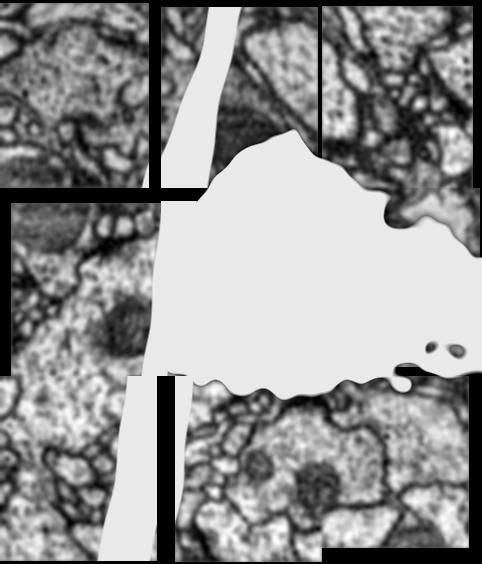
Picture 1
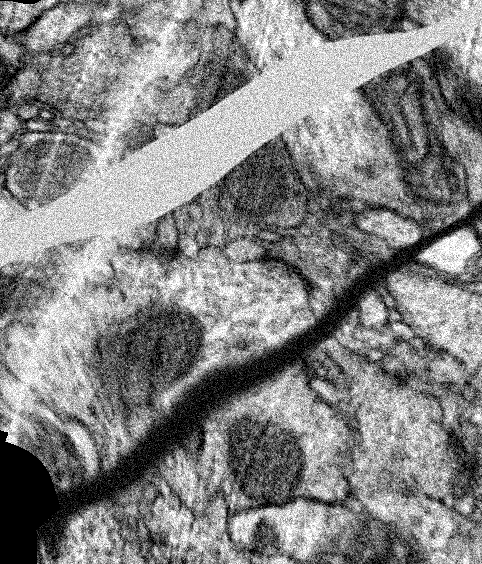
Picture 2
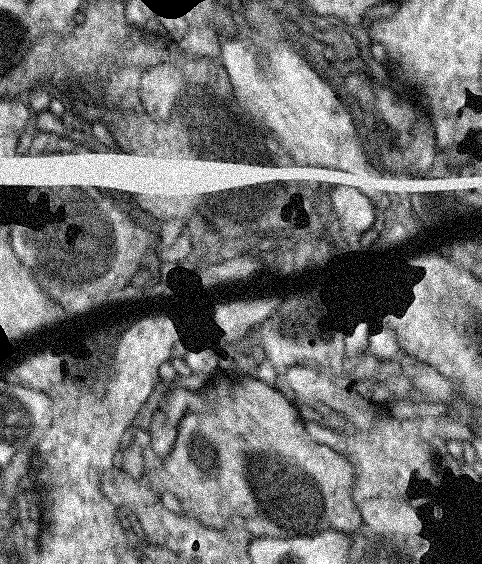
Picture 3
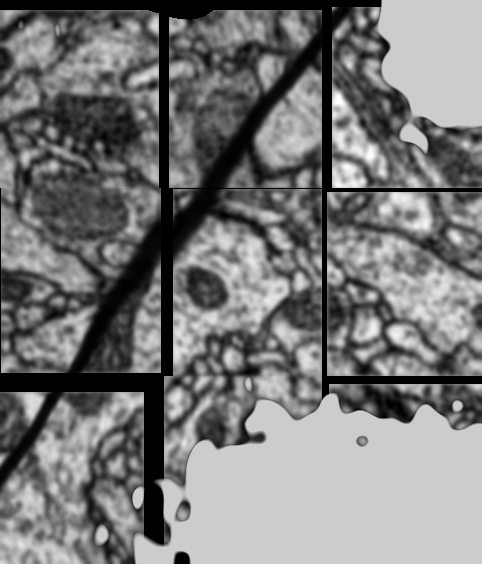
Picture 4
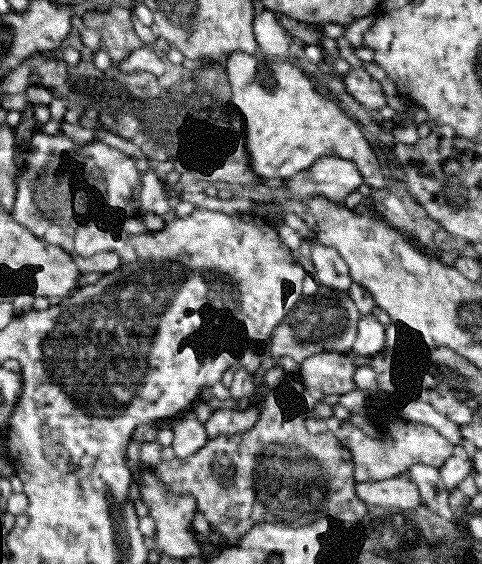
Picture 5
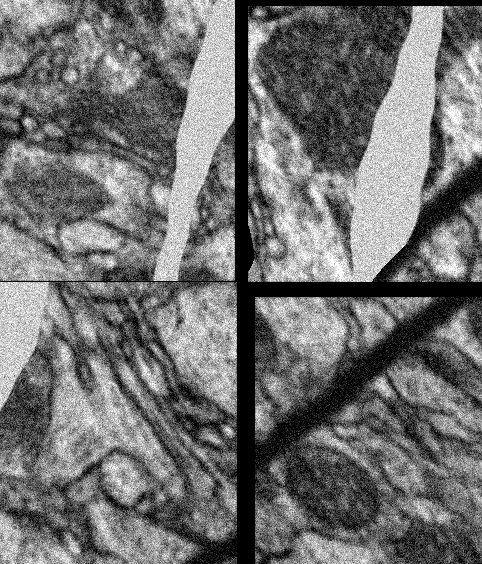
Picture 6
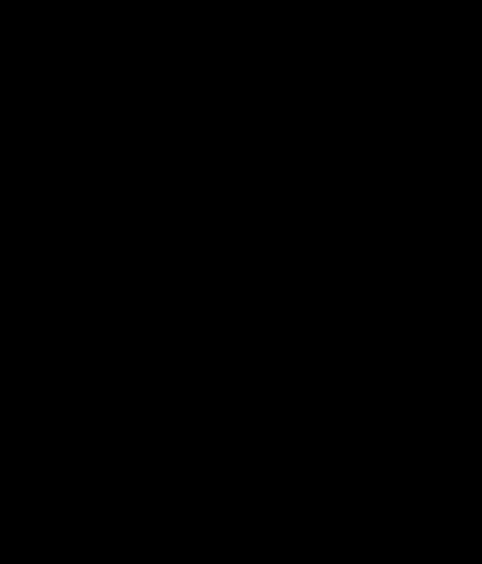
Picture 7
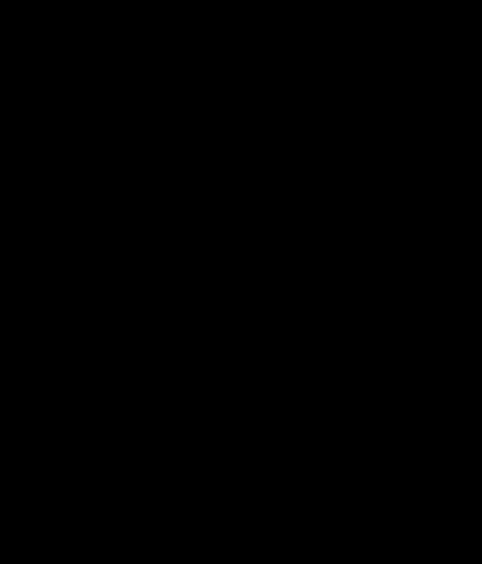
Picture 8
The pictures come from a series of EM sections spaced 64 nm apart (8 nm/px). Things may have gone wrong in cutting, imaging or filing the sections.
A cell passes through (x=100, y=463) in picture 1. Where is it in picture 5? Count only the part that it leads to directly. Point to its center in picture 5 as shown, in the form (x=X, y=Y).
(x=151, y=454)

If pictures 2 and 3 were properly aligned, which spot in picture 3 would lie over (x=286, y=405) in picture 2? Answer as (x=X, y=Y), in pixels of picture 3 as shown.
(x=295, y=449)

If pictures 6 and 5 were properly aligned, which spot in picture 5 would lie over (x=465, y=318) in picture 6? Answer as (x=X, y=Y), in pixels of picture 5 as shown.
(x=448, y=316)

